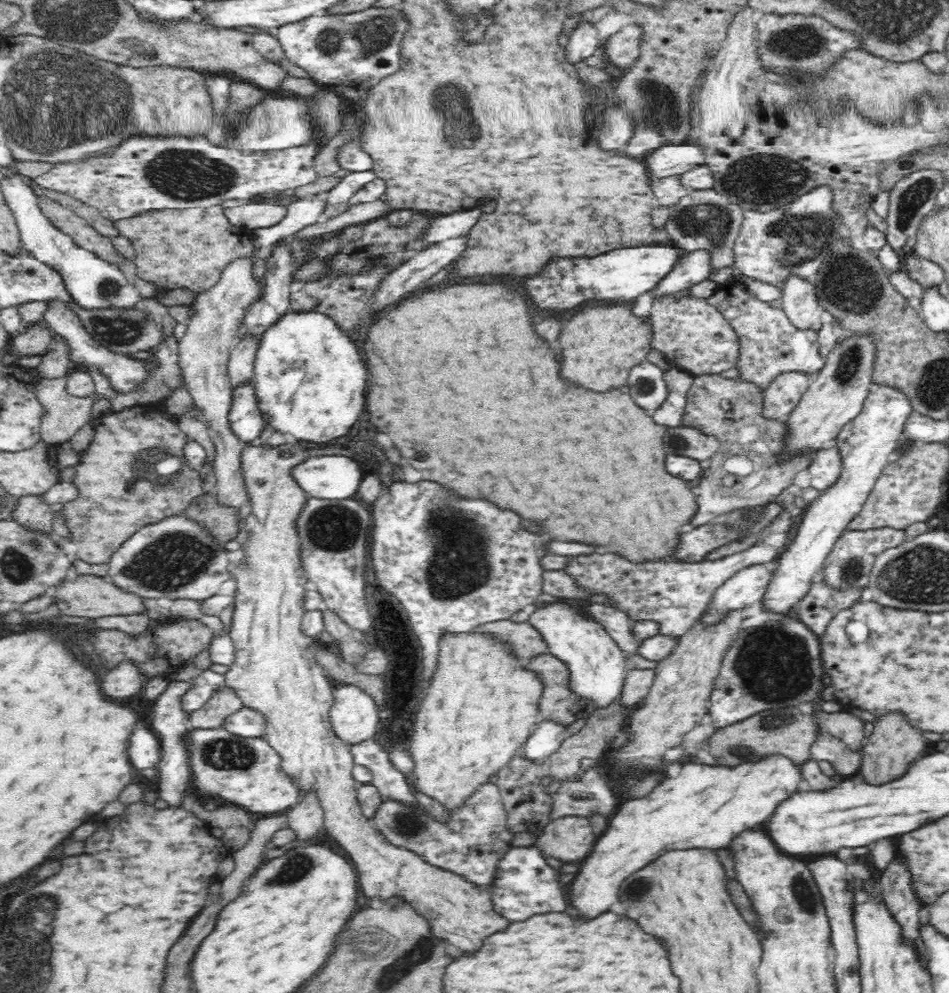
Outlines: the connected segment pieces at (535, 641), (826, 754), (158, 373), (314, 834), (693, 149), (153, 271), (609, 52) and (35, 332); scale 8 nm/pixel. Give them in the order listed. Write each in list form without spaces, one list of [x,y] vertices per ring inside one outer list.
[[[501,620],[482,625],[482,628],[490,628],[490,632],[498,632],[498,636],[506,636],[510,640],[510,651],[523,659],[548,653],[548,645],[542,639],[542,635],[528,623],[516,623],[516,621]]]
[[[826,731],[818,732],[818,740],[812,744],[812,758],[815,761],[825,760],[832,764],[833,769],[839,776],[851,776],[862,768],[862,754],[853,751]]]
[[[174,334],[164,335],[160,344],[153,349],[158,366],[153,368],[153,375],[130,394],[118,393],[111,401],[112,413],[134,406],[145,406],[150,402],[158,402],[171,395],[174,388],[182,384],[182,373],[179,367],[179,340]]]
[[[310,793],[300,800],[299,803],[296,803],[291,809],[288,809],[284,813],[284,818],[288,819],[288,827],[294,831],[294,836],[297,841],[303,840],[312,842],[316,839],[317,842],[324,842],[324,819],[323,819],[323,808],[320,804],[320,801],[314,795]]]
[[[685,142],[679,145],[663,144],[642,158],[650,180],[680,176],[689,170],[704,165],[702,147]]]
[[[222,205],[148,211],[113,223],[120,234],[133,244],[136,275],[156,284],[162,294],[182,289],[197,295],[204,294],[218,284],[220,272],[224,272],[232,260],[254,258],[255,248],[246,238],[246,244],[240,244],[238,228],[232,226]]]
[[[627,24],[609,37],[602,53],[614,66],[627,69],[639,60],[642,29],[638,24]]]
[[[34,324],[24,333],[10,337],[11,352],[16,356],[42,355],[49,347],[52,335],[47,325]]]

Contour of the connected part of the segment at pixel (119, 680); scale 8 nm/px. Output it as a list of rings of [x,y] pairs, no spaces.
[[[122,661],[117,668],[102,674],[102,692],[116,700],[128,700],[143,690],[145,678],[130,661]]]

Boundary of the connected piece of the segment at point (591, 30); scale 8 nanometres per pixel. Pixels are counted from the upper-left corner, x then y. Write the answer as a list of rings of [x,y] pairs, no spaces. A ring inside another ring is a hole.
[[[584,20],[569,36],[569,42],[565,47],[566,61],[577,66],[578,63],[595,55],[596,51],[601,50],[601,47],[596,28]]]

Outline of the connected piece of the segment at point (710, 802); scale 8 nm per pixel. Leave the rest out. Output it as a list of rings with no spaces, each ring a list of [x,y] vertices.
[[[768,755],[768,758],[756,764],[746,762],[734,767],[708,766],[685,760],[674,773],[670,773],[670,778],[662,780],[662,783],[648,792],[646,798],[641,796],[639,800],[630,800],[620,806],[606,829],[598,835],[589,855],[578,866],[580,872],[576,872],[578,876],[570,886],[570,906],[576,912],[582,912],[582,916],[598,916],[598,912],[606,912],[606,908],[612,908],[612,904],[618,902],[622,882],[638,868],[650,864],[650,860],[654,860],[654,856],[658,856],[662,848],[726,848],[746,828],[755,828],[762,824],[762,820],[772,815],[783,800],[794,796],[802,778],[799,767],[784,755]]]

